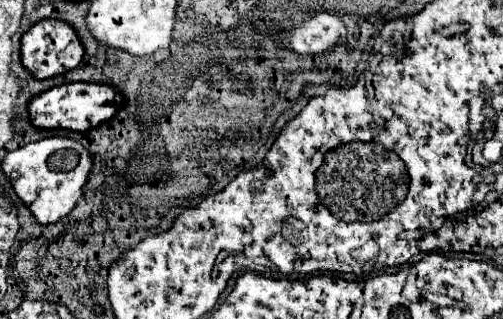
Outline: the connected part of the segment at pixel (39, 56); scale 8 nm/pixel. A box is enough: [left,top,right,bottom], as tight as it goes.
[20,19,84,79]

